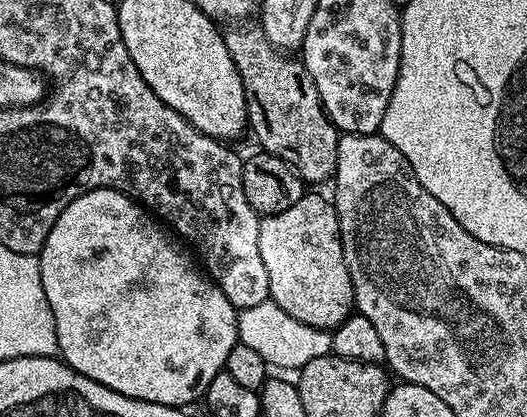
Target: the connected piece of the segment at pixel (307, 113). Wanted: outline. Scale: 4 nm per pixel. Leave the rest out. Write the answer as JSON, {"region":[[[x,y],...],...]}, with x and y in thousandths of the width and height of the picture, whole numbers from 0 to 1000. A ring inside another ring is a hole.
{"region":[[[444,55],[427,72],[433,132],[440,132],[440,151],[448,151],[448,170],[455,180],[455,199],[467,221],[467,288],[472,307],[482,309],[482,329],[503,365],[539,381],[558,403],[560,415],[588,448],[603,448],[609,434],[624,436],[638,410],[641,388],[641,333],[645,314],[626,290],[607,228],[600,218],[600,199],[592,199],[592,180],[573,158],[571,144],[548,125],[528,118],[501,84],[501,74],[482,55]]]}

